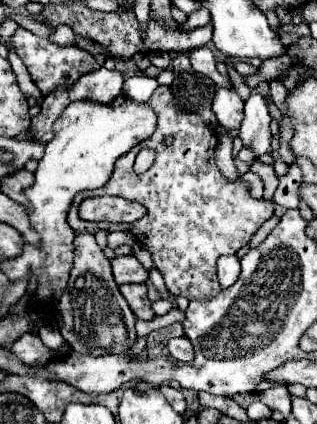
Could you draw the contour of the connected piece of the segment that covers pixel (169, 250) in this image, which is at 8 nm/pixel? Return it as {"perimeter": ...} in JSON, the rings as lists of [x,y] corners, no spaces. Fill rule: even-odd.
{"perimeter":[[[158,87],[146,105],[158,117],[156,131],[116,161],[114,173],[104,187],[90,193],[84,191],[74,197],[68,211],[68,225],[74,231],[88,233],[96,233],[98,229],[130,231],[150,251],[170,293],[186,299],[212,297],[220,291],[216,279],[218,257],[232,255],[248,245],[260,225],[272,217],[274,201],[252,197],[248,183],[240,175],[236,179],[224,177],[214,159],[216,133],[196,113],[180,113],[172,103],[172,93],[168,87]],[[166,137],[172,137],[174,141],[166,145]],[[144,147],[154,149],[156,159],[146,173],[138,175],[134,173],[134,159]],[[94,195],[118,195],[136,201],[146,207],[146,215],[134,223],[82,221],[78,217],[78,205],[82,199]]]}

